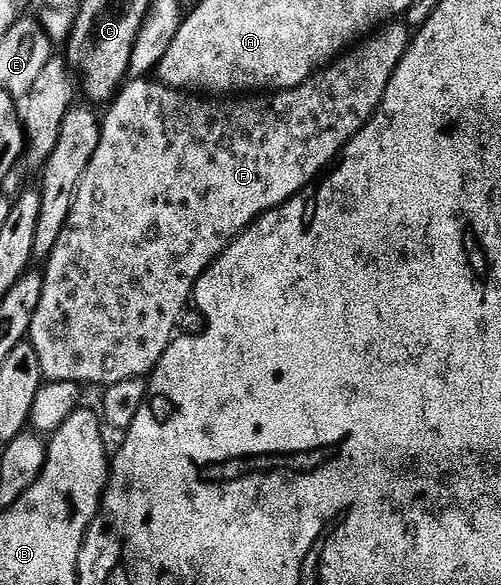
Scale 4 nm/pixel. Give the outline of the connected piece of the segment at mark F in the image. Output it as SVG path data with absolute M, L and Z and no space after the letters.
M390 22L376 29L375 34L358 43L352 50L346 51L332 64L316 72L307 82L294 88L274 91L272 94L249 94L244 98L202 98L200 95L167 86L156 78L130 79L108 105L109 113L104 113L99 150L95 150L95 158L91 158L91 166L87 166L87 174L83 174L83 182L71 206L67 226L63 226L63 234L59 234L55 250L47 257L46 264L49 265L43 268L43 298L39 298L39 306L35 310L35 318L31 322L31 330L27 337L28 343L35 346L35 354L39 354L42 377L46 381L75 382L82 386L108 386L115 382L123 382L127 378L148 377L178 335L177 323L180 322L185 307L188 304L190 307L193 288L201 275L264 212L278 208L293 196L302 195L340 157L345 147L359 134L359 130L368 126L369 119L377 112L377 107L387 94L387 86L403 54L409 48L410 39L411 28L408 23Z

